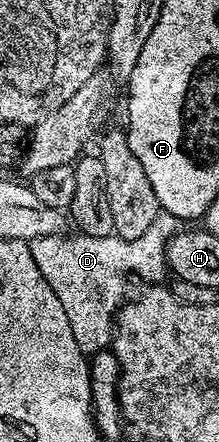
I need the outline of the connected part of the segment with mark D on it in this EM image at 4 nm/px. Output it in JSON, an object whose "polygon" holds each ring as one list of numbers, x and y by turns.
{"polygon":[[162,211,143,236,135,240,123,240,117,235,87,237,82,234,52,234,35,237,28,242,31,256,39,272,59,299,63,312,70,321,75,342,87,356,97,354,112,343,116,313,127,298,127,276,135,274,147,284,157,284,167,276,166,244,177,233,179,220,173,214]]}

